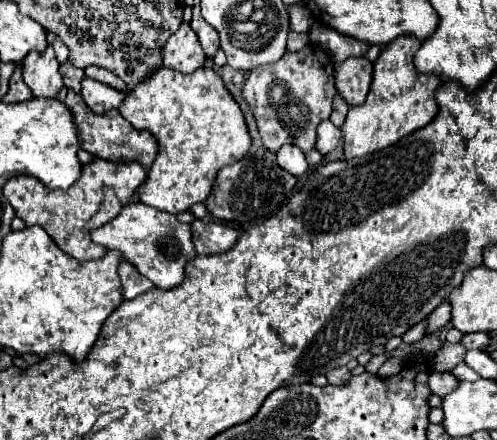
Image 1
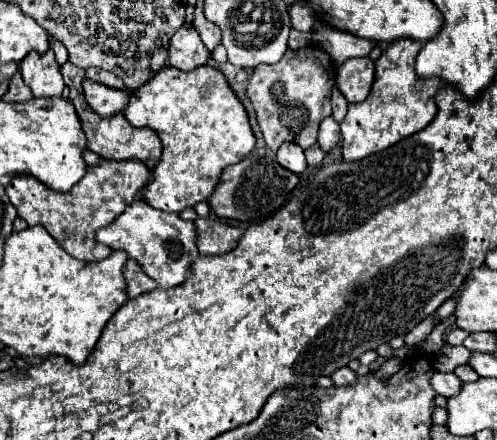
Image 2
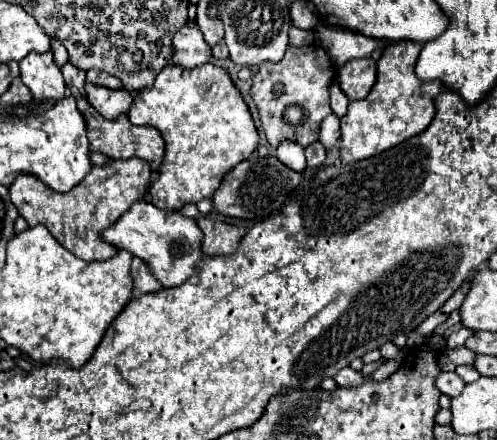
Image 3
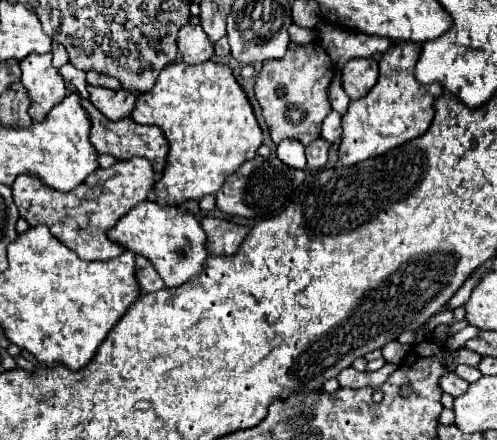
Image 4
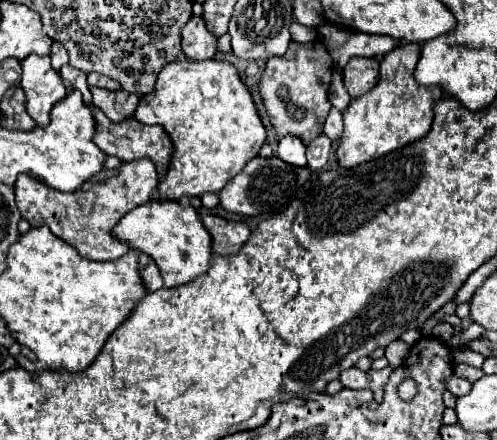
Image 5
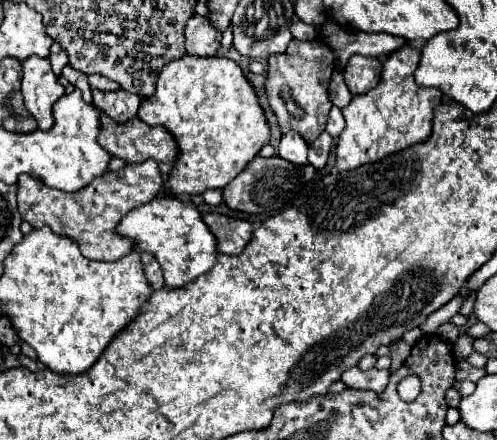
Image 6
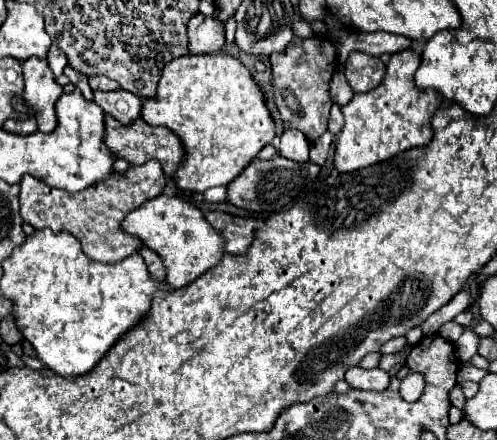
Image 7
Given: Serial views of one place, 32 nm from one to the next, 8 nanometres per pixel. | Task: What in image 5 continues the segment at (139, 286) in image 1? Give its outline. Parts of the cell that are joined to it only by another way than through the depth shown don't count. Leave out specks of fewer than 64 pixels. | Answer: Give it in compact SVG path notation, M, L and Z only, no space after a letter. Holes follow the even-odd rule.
M146 254L138 256L138 264L140 264L140 276L144 280L144 288L148 288L148 292L156 292L160 288L164 288L162 276L158 266L152 262L152 258L148 258Z

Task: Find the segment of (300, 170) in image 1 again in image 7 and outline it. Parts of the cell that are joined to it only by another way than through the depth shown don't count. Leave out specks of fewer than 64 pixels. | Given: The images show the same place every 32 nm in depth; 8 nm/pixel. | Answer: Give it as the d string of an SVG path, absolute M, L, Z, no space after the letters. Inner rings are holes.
M286 130L280 138L280 156L294 162L308 162L308 140L298 130Z

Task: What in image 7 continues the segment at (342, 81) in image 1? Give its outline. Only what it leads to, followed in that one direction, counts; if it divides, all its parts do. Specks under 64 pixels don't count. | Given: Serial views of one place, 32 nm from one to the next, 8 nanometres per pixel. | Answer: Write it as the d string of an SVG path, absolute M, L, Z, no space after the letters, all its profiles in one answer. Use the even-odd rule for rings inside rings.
M352 52L344 66L346 80L354 92L368 92L376 88L384 78L384 64L376 56Z

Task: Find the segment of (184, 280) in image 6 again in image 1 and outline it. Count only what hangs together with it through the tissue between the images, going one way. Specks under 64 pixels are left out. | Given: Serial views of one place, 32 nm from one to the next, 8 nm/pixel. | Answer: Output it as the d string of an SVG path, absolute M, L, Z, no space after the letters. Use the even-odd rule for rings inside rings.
M142 202L126 204L114 220L92 230L90 238L108 250L120 250L124 262L130 262L144 278L152 280L156 288L162 290L178 286L184 280L184 266L196 258L190 224L182 224L176 216Z

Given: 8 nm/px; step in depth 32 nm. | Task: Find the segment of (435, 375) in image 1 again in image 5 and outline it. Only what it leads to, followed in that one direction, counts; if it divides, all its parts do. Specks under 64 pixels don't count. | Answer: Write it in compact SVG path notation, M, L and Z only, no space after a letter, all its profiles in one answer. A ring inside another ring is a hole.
M450 376L450 378L446 380L446 390L452 392L454 396L464 396L466 392L470 392L470 388L472 388L472 384L470 384L468 380L458 378L458 376Z

